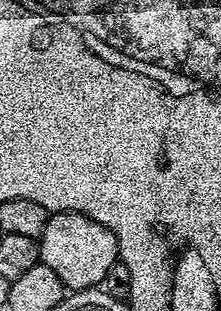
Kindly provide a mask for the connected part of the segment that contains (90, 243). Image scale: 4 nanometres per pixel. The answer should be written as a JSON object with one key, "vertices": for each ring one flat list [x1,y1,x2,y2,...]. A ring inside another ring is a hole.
{"vertices":[[78,212,52,213,47,226,43,226,39,247,40,263,51,266,51,270,55,270,55,275,59,277,59,282,63,282,70,293,104,285,107,270,119,263,115,234,111,234,107,226]]}

